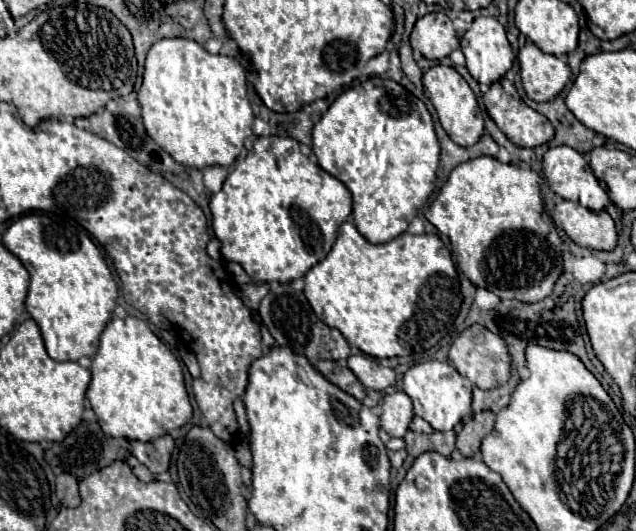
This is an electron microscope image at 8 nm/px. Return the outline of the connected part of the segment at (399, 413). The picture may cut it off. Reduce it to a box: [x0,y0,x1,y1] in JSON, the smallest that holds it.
[382,391,414,437]

